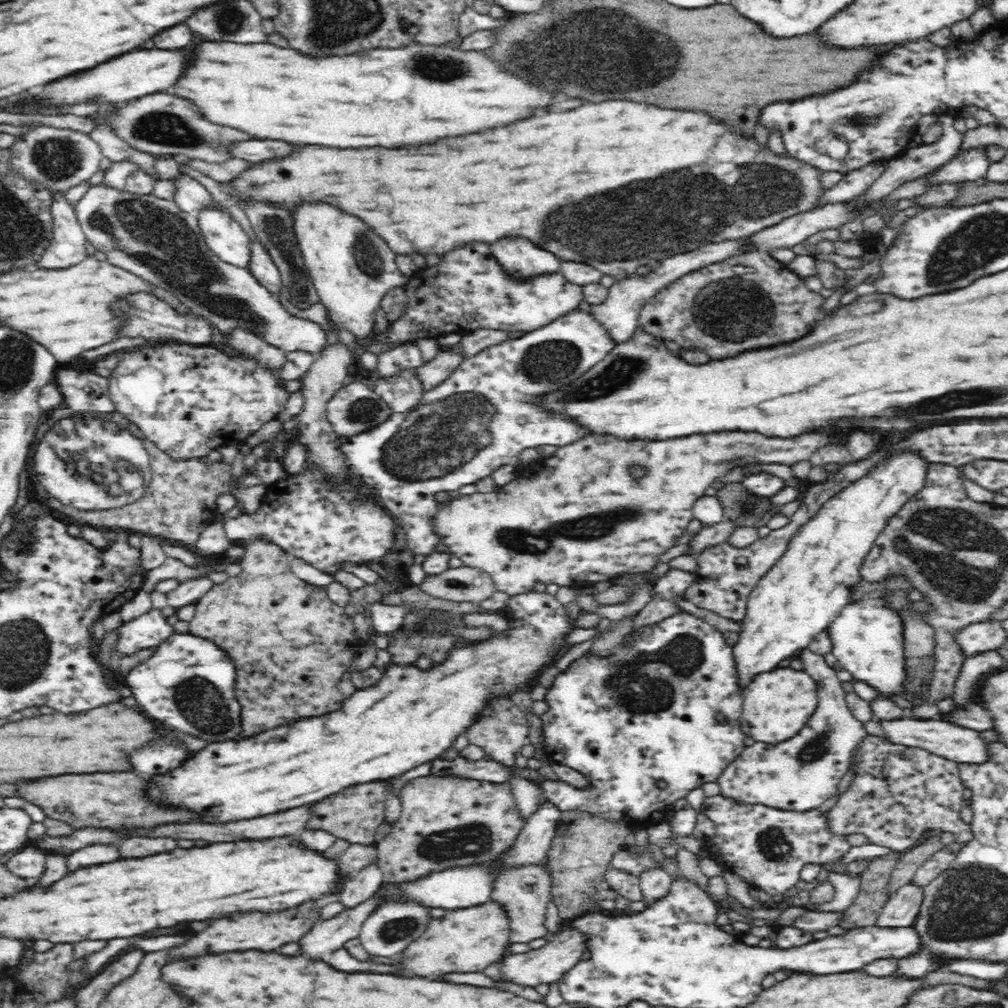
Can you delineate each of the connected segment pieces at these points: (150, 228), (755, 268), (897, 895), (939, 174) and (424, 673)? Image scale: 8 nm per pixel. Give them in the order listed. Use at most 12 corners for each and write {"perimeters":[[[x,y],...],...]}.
{"perimeters":[[[101,183],[74,207],[110,264],[288,355],[327,334],[225,263],[196,213]],[[740,252],[662,288],[639,326],[711,359],[800,338],[819,293]],[[911,881],[892,892],[881,927],[913,926],[924,886]],[[983,148],[955,156],[932,173],[930,186],[984,178]],[[546,592],[428,670],[154,780],[246,820],[440,759],[580,628]]]}

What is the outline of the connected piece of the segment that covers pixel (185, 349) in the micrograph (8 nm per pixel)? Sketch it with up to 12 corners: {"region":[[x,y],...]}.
{"region":[[210,345],[122,352],[116,412],[175,459],[245,442],[291,388]]}

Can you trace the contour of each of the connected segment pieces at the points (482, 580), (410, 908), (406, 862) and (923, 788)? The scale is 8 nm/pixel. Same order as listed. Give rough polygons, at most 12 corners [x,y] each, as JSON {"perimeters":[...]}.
{"perimeters":[[[465,565],[427,576],[430,597],[477,604],[499,591],[492,575]],[[382,902],[359,939],[376,958],[402,954],[426,930],[426,906]],[[428,774],[374,844],[384,882],[497,859],[507,782]],[[866,738],[830,829],[905,852],[974,838],[958,763]]]}

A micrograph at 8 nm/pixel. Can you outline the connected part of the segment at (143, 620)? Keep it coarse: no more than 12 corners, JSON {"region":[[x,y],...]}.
{"region":[[158,608],[125,622],[122,656],[157,647],[174,634]]}

